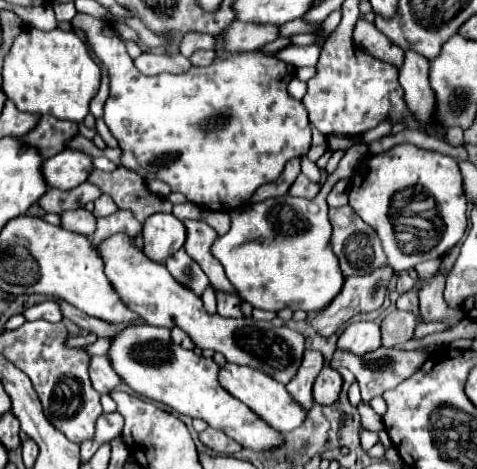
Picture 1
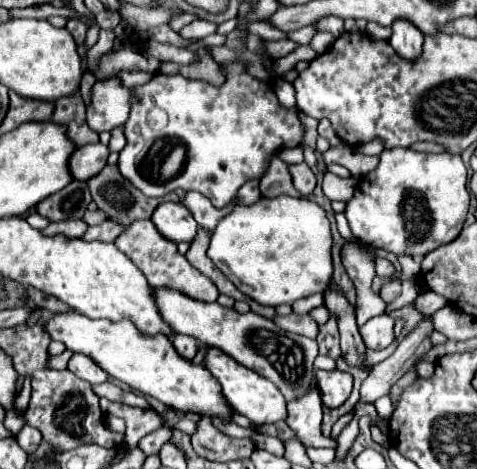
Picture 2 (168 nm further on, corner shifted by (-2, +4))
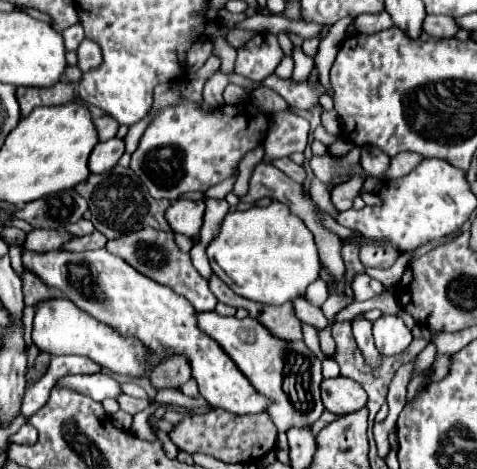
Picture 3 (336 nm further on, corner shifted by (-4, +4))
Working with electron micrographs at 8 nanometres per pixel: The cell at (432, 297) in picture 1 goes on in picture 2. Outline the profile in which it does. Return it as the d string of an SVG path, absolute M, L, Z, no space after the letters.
M423 318L423 322L397 346L397 350L387 360L373 366L369 370L367 380L361 386L361 402L373 404L377 398L389 394L391 386L415 364L415 360L429 352L431 332L431 318Z

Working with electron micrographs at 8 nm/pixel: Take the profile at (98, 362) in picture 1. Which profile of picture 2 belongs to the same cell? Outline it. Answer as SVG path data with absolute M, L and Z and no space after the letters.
M73 354L67 368L77 374L79 378L87 380L89 384L101 384L101 382L107 382L107 372L101 370L91 358L87 358L85 354Z

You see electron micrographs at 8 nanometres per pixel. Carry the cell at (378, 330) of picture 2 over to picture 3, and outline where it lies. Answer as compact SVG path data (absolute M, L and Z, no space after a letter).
M393 314L381 316L373 322L373 338L375 338L377 350L385 356L403 352L409 346L409 342L413 340L413 336L411 336L409 328L403 324L403 320Z

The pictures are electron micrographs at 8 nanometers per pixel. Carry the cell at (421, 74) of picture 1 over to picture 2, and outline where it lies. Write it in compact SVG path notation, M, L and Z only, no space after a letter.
M395 20L391 24L391 38L389 44L393 46L393 50L403 56L403 58L417 58L421 54L421 44L423 44L423 32L417 26L411 26L411 22L405 20Z

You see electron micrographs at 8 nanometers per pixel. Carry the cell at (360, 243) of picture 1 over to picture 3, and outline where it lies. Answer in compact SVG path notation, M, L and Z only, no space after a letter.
M359 312L353 320L351 320L351 326L353 326L353 338L357 342L357 346L361 348L367 364L371 366L379 366L381 362L381 354L377 352L375 344L373 344L373 336L371 336L371 322L363 316L363 312Z

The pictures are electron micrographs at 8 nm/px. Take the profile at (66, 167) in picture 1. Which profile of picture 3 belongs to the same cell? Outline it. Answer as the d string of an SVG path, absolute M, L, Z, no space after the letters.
M119 138L99 142L89 156L89 172L91 174L109 172L117 164L117 160L123 156L123 152L125 152L125 144Z

